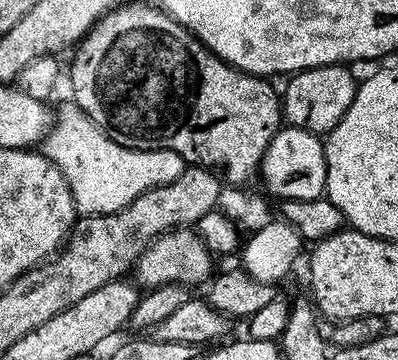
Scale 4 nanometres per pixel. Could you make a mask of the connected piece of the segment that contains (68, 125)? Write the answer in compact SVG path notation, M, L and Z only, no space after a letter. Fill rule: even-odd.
M72 102L55 113L54 123L42 141L42 152L70 186L80 216L120 212L146 190L174 182L186 167L174 150L138 150L114 142Z

